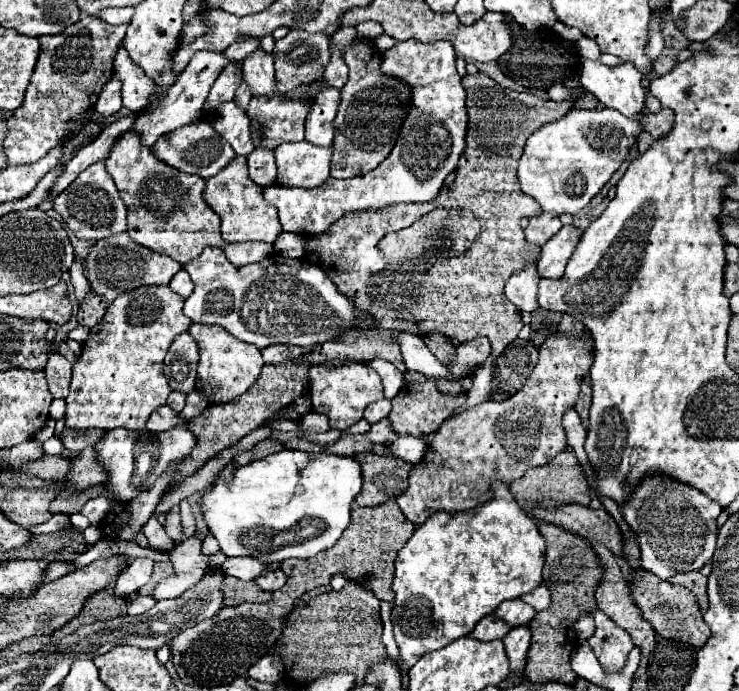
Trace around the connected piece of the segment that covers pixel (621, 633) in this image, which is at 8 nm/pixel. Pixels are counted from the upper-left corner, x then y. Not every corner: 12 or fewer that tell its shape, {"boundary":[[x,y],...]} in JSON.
{"boundary":[[602,611],[588,639],[604,671],[620,671],[634,643]]}

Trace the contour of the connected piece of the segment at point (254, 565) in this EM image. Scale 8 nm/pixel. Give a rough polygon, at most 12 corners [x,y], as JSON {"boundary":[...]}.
{"boundary":[[250,557],[226,559],[222,571],[238,579],[256,579],[264,569],[278,563],[264,565]]}

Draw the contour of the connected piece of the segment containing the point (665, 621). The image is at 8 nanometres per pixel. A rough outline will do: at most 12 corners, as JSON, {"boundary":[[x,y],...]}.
{"boundary":[[644,569],[634,603],[666,639],[704,647],[710,629],[696,595]]}

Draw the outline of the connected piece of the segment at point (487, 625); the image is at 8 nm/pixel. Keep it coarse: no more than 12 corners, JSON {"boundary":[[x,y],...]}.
{"boundary":[[486,615],[478,621],[472,637],[480,641],[502,639],[512,625]]}

